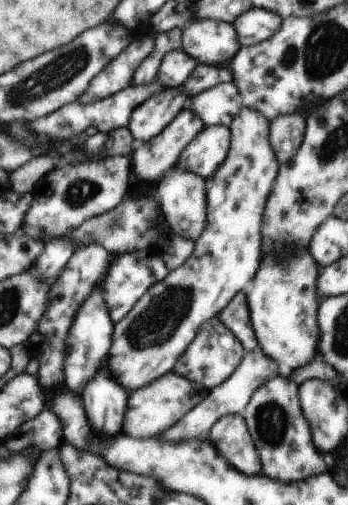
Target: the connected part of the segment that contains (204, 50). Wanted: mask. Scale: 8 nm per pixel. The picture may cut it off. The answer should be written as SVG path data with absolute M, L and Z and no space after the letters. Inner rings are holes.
M199 20L183 31L183 50L203 65L226 66L242 48L233 24Z

